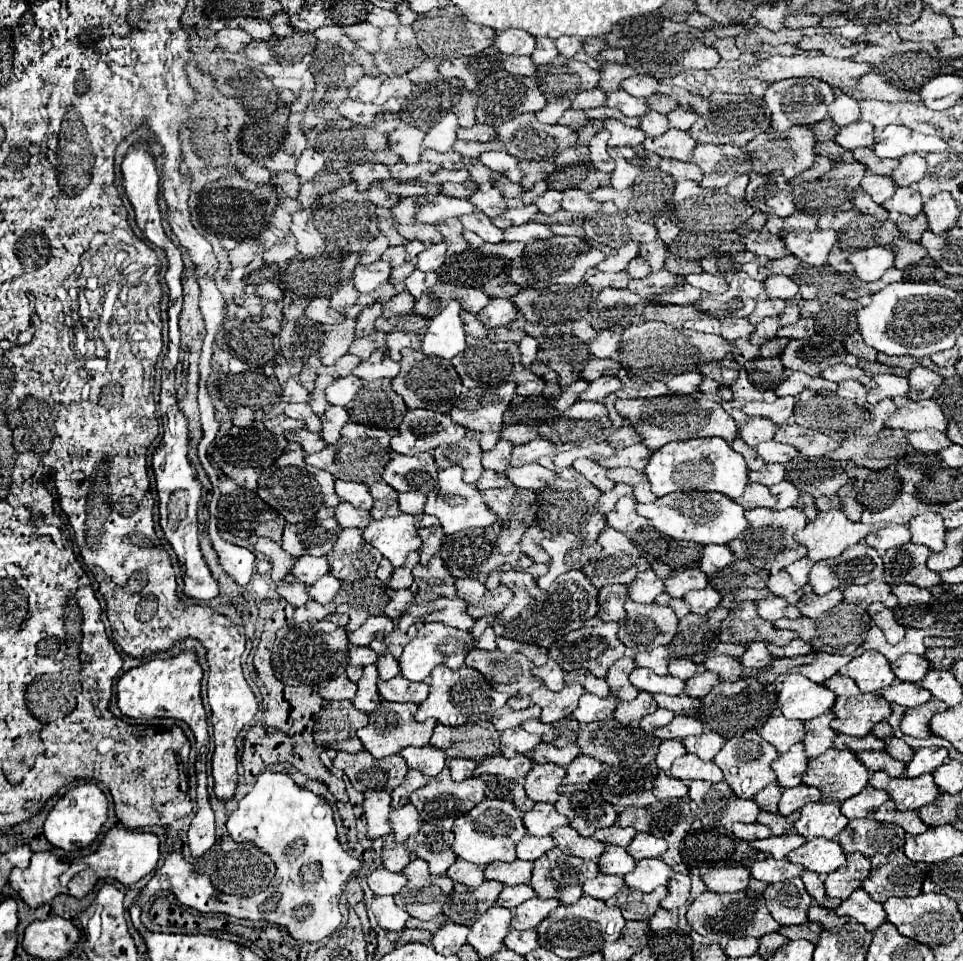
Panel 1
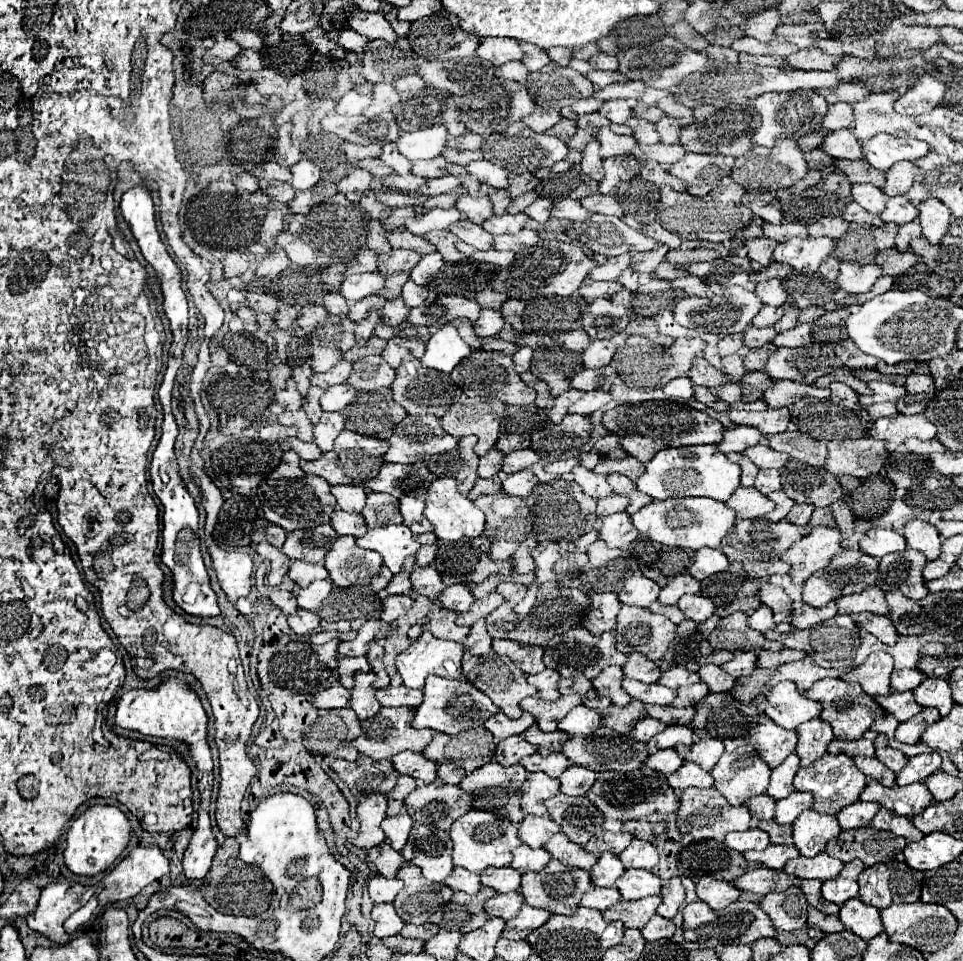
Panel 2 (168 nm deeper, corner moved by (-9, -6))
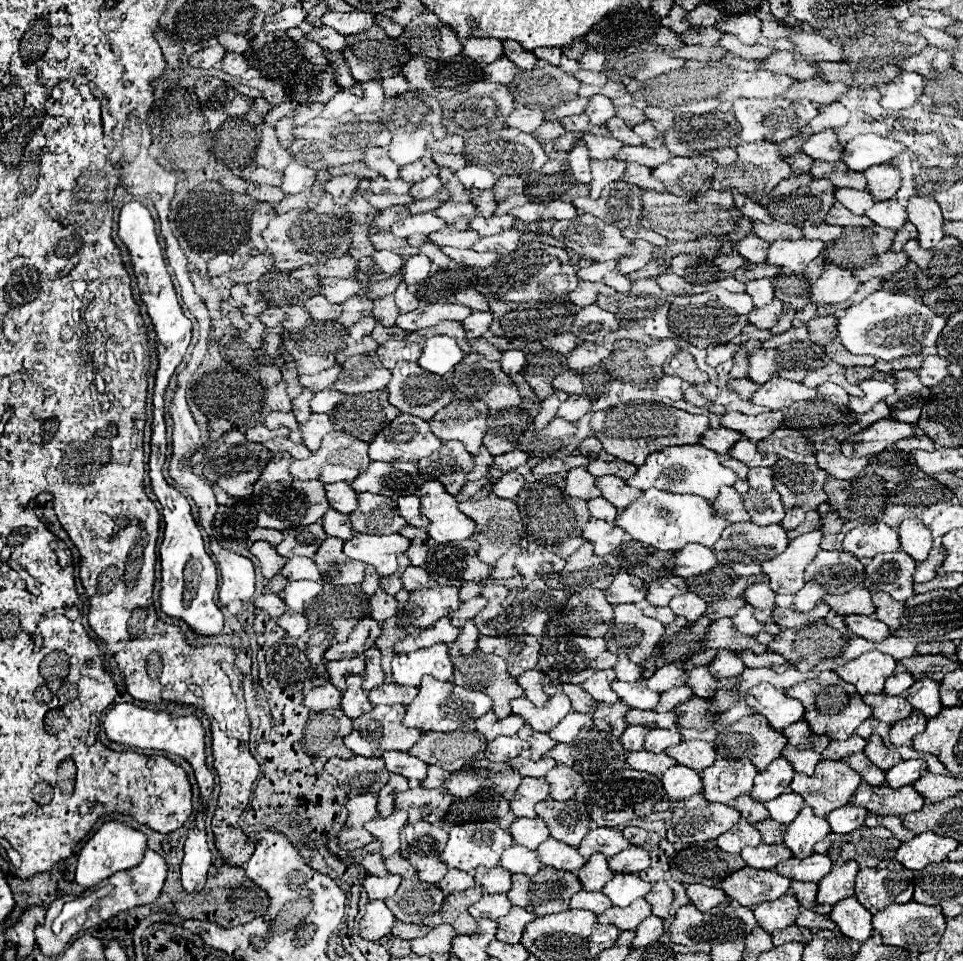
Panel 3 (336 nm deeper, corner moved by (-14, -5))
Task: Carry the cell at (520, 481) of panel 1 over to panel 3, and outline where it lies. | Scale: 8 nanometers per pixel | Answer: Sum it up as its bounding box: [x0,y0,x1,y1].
[492,472,524,500]

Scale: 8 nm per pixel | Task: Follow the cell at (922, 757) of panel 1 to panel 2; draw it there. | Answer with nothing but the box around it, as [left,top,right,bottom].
[897,751,941,785]

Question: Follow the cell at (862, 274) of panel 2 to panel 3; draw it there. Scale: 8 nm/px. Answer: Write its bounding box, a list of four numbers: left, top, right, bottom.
[808,264,860,304]

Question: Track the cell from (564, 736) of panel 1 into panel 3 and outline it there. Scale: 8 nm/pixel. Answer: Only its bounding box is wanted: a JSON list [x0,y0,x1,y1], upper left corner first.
[518,726,556,760]

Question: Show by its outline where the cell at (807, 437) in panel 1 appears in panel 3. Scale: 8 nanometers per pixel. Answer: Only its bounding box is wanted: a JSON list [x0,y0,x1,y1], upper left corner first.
[758,426,816,464]

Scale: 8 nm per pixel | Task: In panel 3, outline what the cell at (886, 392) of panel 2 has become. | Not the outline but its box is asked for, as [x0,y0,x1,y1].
[850,378,894,412]

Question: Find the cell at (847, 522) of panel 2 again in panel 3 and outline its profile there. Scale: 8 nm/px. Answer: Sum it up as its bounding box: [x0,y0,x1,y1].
[816,504,844,550]

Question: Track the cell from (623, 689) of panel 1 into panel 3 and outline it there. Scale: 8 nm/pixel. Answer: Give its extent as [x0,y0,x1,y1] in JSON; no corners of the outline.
[582,670,618,704]

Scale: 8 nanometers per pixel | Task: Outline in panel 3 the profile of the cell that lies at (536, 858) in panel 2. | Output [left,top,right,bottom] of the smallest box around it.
[500,844,542,876]

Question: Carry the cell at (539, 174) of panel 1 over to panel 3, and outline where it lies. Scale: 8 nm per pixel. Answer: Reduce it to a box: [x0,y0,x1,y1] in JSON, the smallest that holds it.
[494,176,524,202]

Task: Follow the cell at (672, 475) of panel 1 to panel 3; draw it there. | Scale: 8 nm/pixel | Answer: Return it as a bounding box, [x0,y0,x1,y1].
[626,444,736,500]

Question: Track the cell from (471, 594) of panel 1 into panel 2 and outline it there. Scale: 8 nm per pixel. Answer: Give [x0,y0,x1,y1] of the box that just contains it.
[437,585,475,613]

